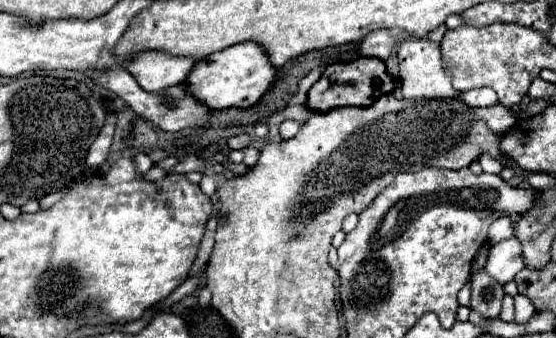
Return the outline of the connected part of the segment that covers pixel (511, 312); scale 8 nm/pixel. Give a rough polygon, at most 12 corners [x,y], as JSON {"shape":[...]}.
{"shape":[[503,297],[501,307],[501,321],[513,321],[515,319],[515,307],[513,297]]}

